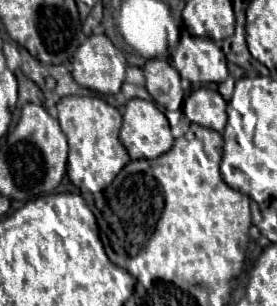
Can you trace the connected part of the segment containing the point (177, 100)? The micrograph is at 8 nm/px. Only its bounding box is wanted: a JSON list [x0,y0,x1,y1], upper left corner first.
[144,60,184,110]

